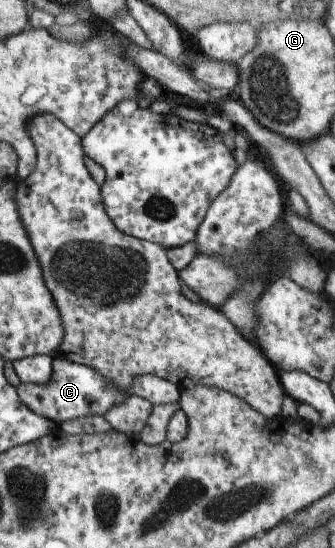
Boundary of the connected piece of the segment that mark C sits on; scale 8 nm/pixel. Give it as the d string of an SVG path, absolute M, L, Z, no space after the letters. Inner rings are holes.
M54 357L52 364L52 379L45 384L31 384L31 383L19 383L16 386L17 394L23 404L26 404L33 412L44 416L46 419L53 421L55 424L68 421L74 418L81 418L90 414L98 414L104 416L104 412L112 407L115 403L119 404L123 399L126 399L132 392L125 393L116 389L110 384L110 380L104 380L104 378L96 373L92 368L70 363L67 359L60 357Z

